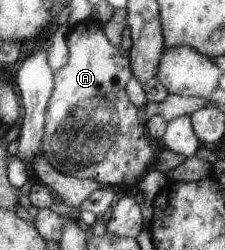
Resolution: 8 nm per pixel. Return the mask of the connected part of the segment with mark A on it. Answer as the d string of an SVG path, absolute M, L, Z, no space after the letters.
M89 19L76 24L66 34L69 62L54 73L54 91L46 108L44 139L41 153L48 163L61 174L80 179L91 179L103 187L116 189L116 184L136 184L140 176L154 162L152 144L140 124L136 106L128 100L124 88L132 78L130 62L112 46L98 20Z

